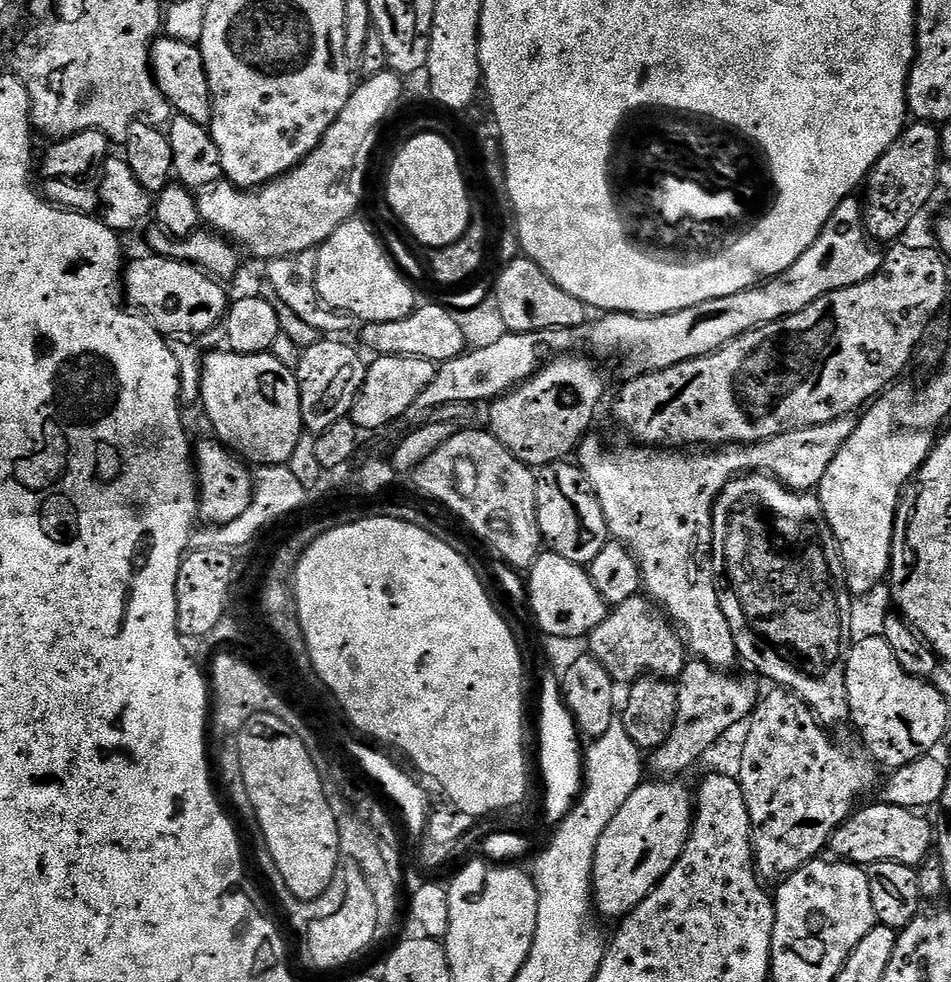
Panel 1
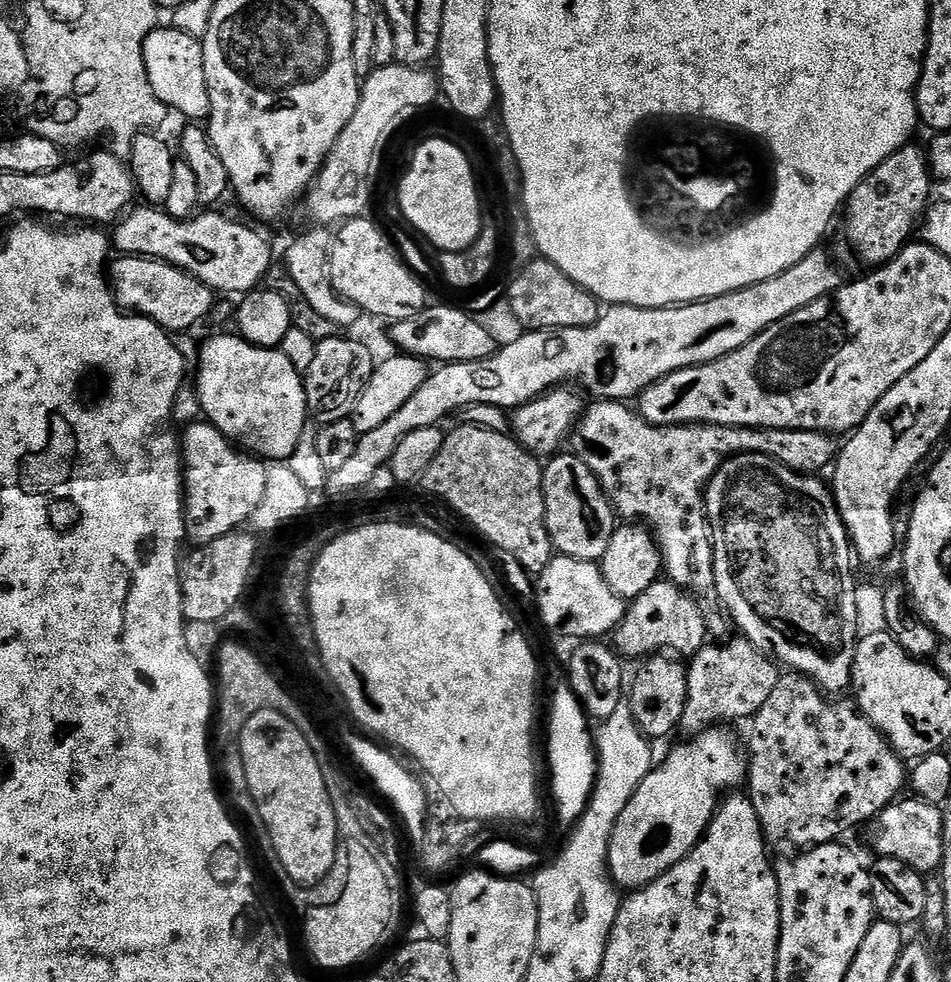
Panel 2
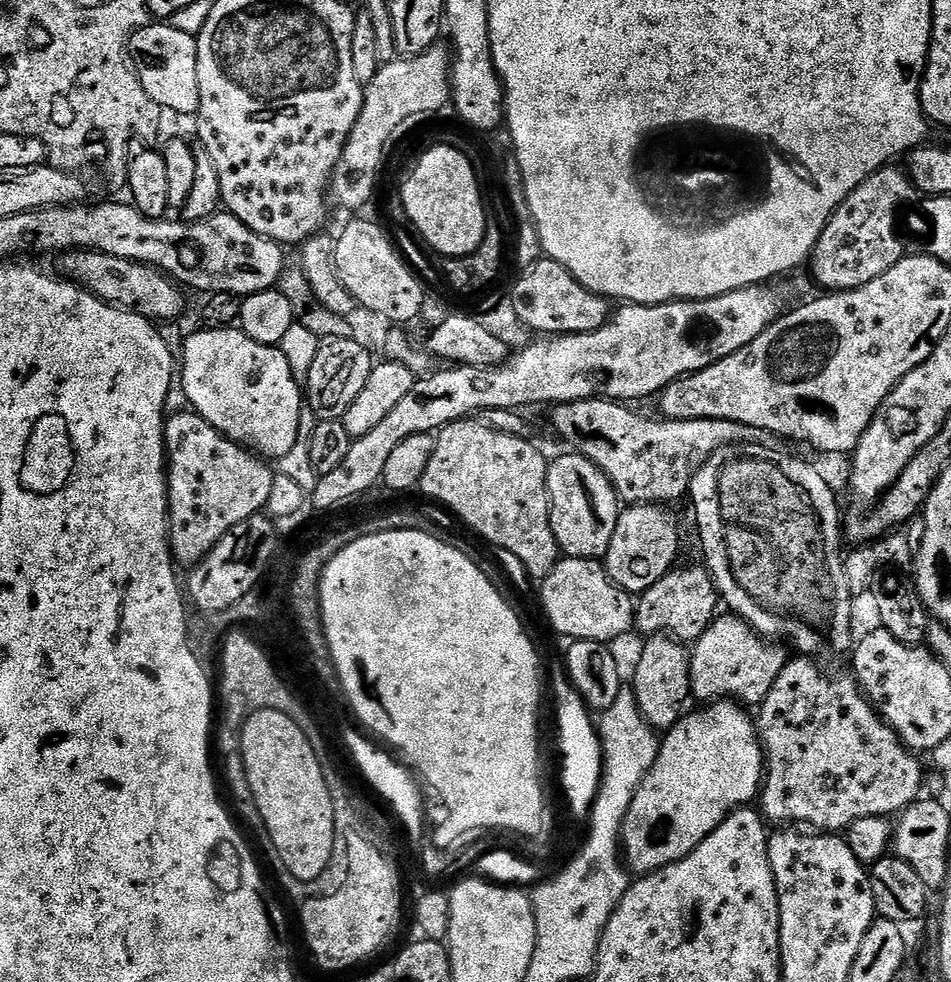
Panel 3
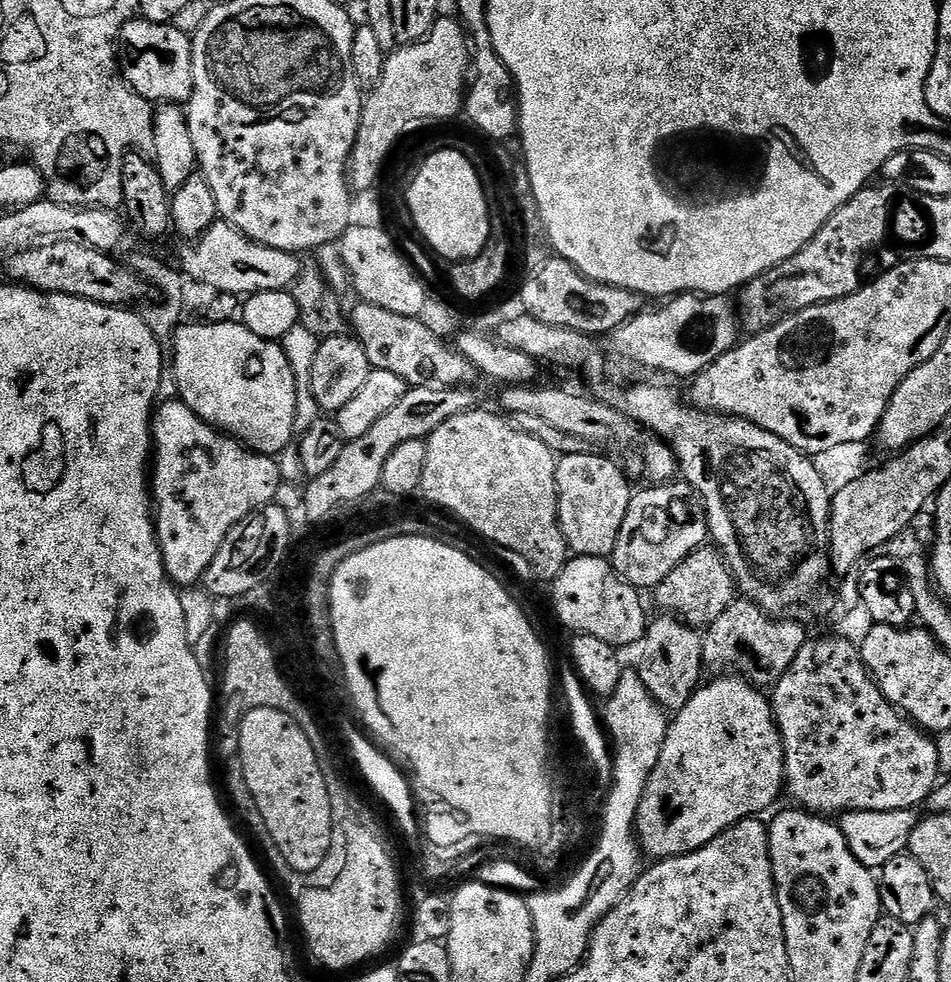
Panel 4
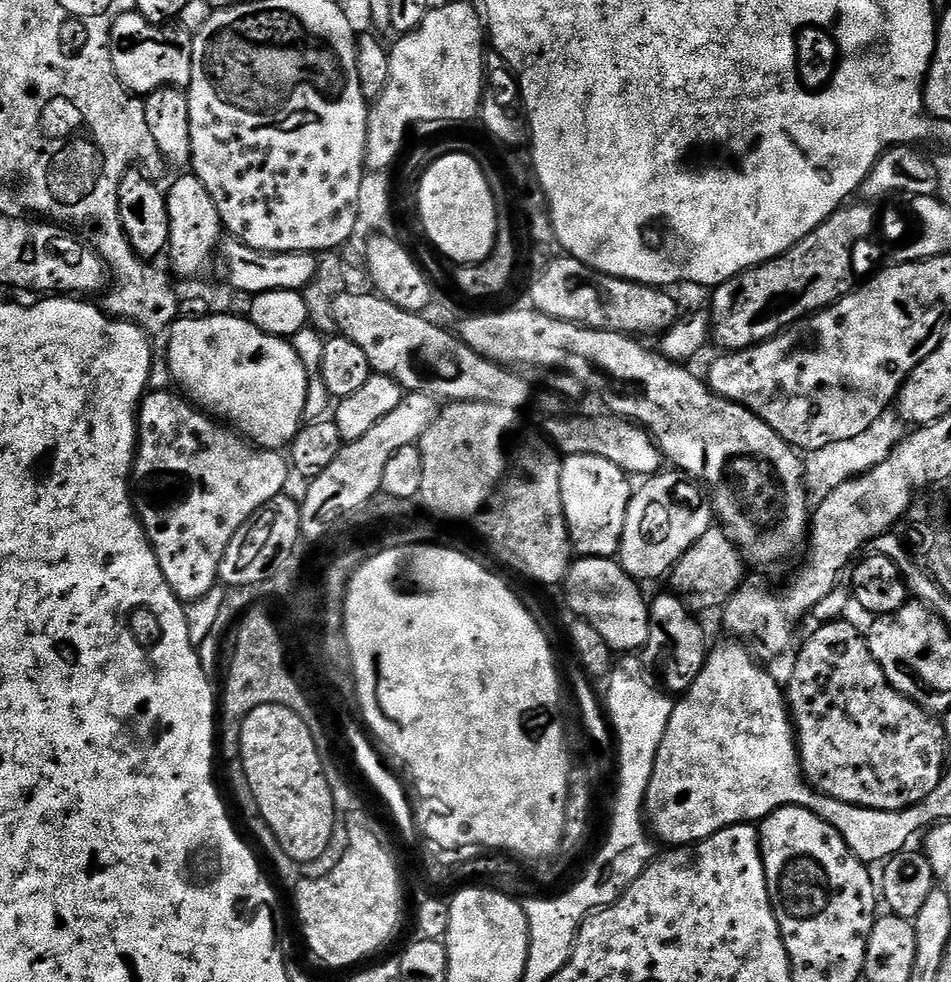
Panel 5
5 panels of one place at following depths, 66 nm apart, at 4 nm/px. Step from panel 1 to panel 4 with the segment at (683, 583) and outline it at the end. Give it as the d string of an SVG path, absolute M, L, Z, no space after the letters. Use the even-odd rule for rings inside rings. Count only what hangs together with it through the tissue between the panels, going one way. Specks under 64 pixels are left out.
M508 386L503 389L500 404L505 413L531 414L543 418L554 430L562 430L574 438L584 441L585 445L597 444L597 449L613 448L620 452L619 459L629 477L641 476L649 485L667 484L677 475L678 465L671 447L659 436L642 430L640 425L626 418L610 405L603 404L591 395L579 396L564 388L532 388L533 386Z

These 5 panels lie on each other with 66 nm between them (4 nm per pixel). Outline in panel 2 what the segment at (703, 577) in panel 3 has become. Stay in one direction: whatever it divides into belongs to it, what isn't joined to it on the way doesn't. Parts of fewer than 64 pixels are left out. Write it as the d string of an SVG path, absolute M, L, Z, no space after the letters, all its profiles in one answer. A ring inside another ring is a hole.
M667 578L657 579L655 584L651 584L642 594L638 594L636 599L627 605L626 611L620 624L614 633L614 648L621 657L640 656L647 658L653 654L676 654L681 652L684 658L691 658L699 648L704 647L706 637L704 637L704 620L700 617L700 608L691 600L691 595L685 594L681 588L673 584Z

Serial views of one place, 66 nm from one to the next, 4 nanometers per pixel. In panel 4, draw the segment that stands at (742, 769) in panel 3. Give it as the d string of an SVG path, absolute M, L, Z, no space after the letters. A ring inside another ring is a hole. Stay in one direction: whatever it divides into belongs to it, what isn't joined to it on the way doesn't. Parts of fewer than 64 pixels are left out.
M724 674L719 678L712 678L712 681L701 683L696 689L696 693L682 706L680 712L671 717L668 725L668 733L662 742L662 750L658 754L658 762L650 774L650 778L644 787L642 798L638 802L636 811L636 833L637 841L640 845L640 851L645 857L653 856L653 861L669 860L675 856L685 856L702 846L706 846L714 838L718 838L727 828L734 827L739 820L751 820L759 817L760 812L764 812L779 796L782 796L784 788L784 743L780 740L780 731L776 729L776 719L772 716L772 706L767 695L764 696L759 687L749 684L743 676L735 674Z

